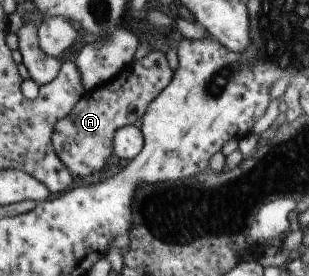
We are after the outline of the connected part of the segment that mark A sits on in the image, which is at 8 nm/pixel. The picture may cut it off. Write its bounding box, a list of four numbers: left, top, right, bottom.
[51,50,171,179]

